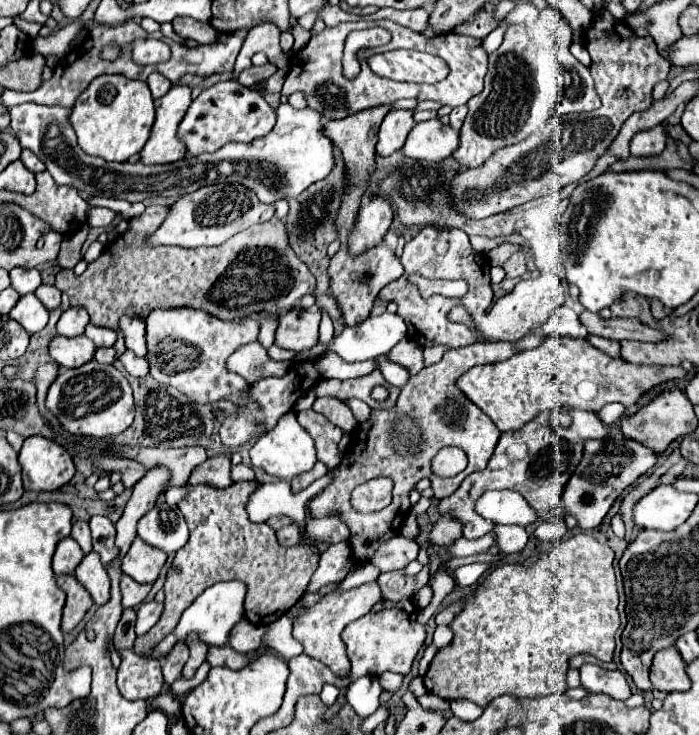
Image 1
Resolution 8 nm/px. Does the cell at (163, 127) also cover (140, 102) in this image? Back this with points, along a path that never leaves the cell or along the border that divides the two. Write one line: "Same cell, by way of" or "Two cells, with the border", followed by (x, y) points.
Two cells, with the border (140, 153), (143, 150), (143, 147), (146, 145), (146, 142), (148, 142), (148, 140), (150, 139), (151, 129), (155, 122), (155, 99)

